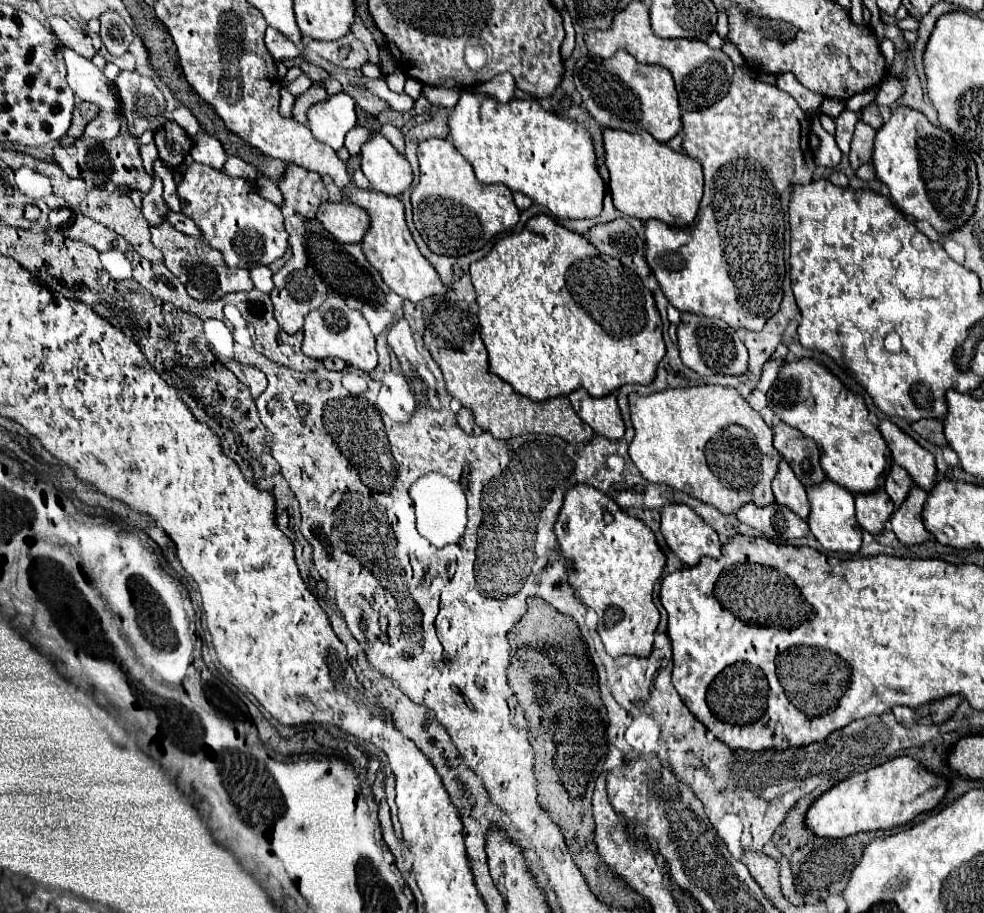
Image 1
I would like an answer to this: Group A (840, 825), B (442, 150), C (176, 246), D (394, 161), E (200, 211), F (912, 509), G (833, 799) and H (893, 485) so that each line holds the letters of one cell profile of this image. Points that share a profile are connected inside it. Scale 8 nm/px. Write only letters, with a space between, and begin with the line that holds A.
A G
B
C
D
E
F
H

